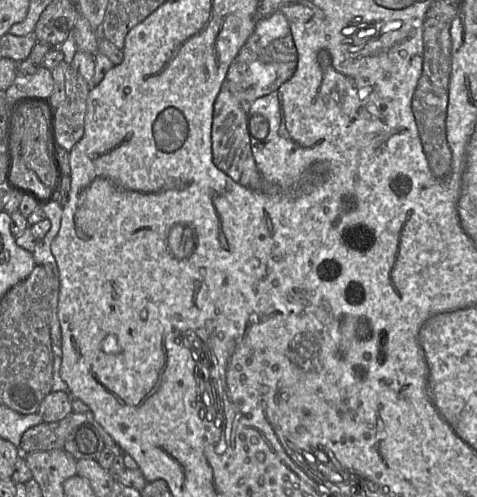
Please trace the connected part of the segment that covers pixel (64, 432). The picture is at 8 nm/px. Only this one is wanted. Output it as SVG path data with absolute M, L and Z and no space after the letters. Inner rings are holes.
M88 410L85 413L72 411L60 421L42 422L27 429L22 435L19 449L21 453L64 449L69 434L76 426L82 423L92 424L98 430L105 446L118 448L113 438L94 419L91 410Z

